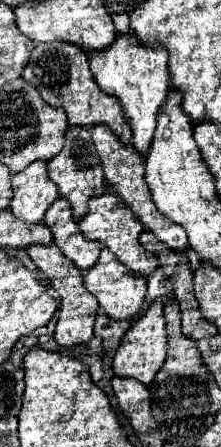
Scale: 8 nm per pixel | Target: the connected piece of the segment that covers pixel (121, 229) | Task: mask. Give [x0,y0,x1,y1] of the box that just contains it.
[80,190,158,276]

